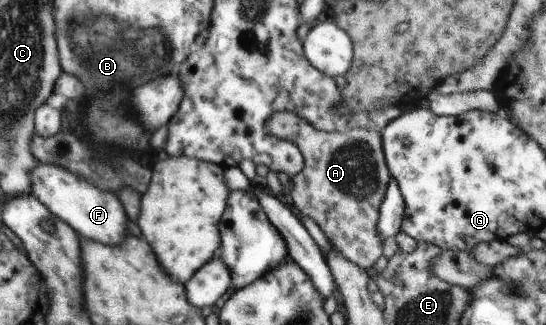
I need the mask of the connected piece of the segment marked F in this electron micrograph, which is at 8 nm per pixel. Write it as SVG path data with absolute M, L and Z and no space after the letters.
M37 162L31 170L32 190L39 202L48 207L52 215L58 216L68 226L80 232L80 236L92 238L104 244L120 244L126 232L126 214L120 200L111 191L100 189L82 175L76 175L55 163Z

